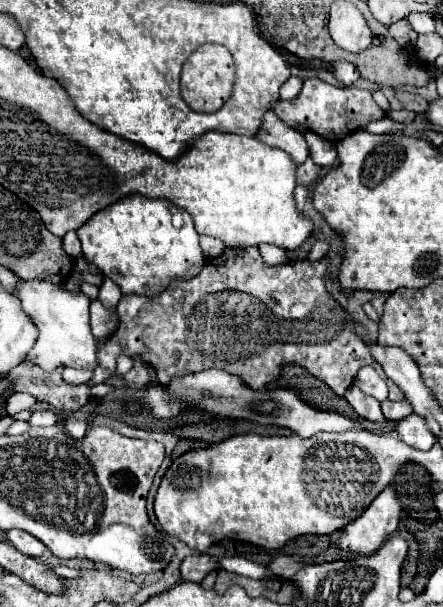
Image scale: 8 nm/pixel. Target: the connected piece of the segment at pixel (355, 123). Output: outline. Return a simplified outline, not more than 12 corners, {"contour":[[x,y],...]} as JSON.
{"contour":[[306,79],[272,111],[330,143],[384,117],[370,91]]}

